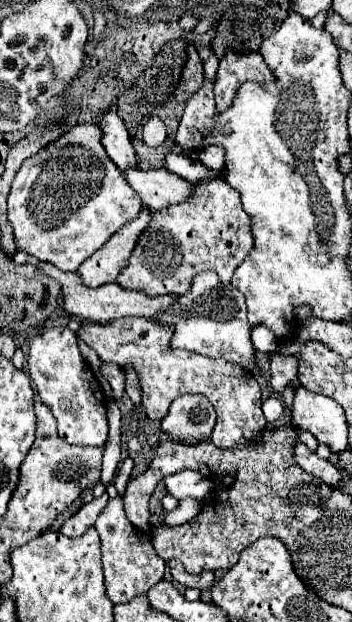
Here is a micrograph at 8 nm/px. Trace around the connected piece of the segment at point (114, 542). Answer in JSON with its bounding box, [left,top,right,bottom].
[95,499,165,605]

